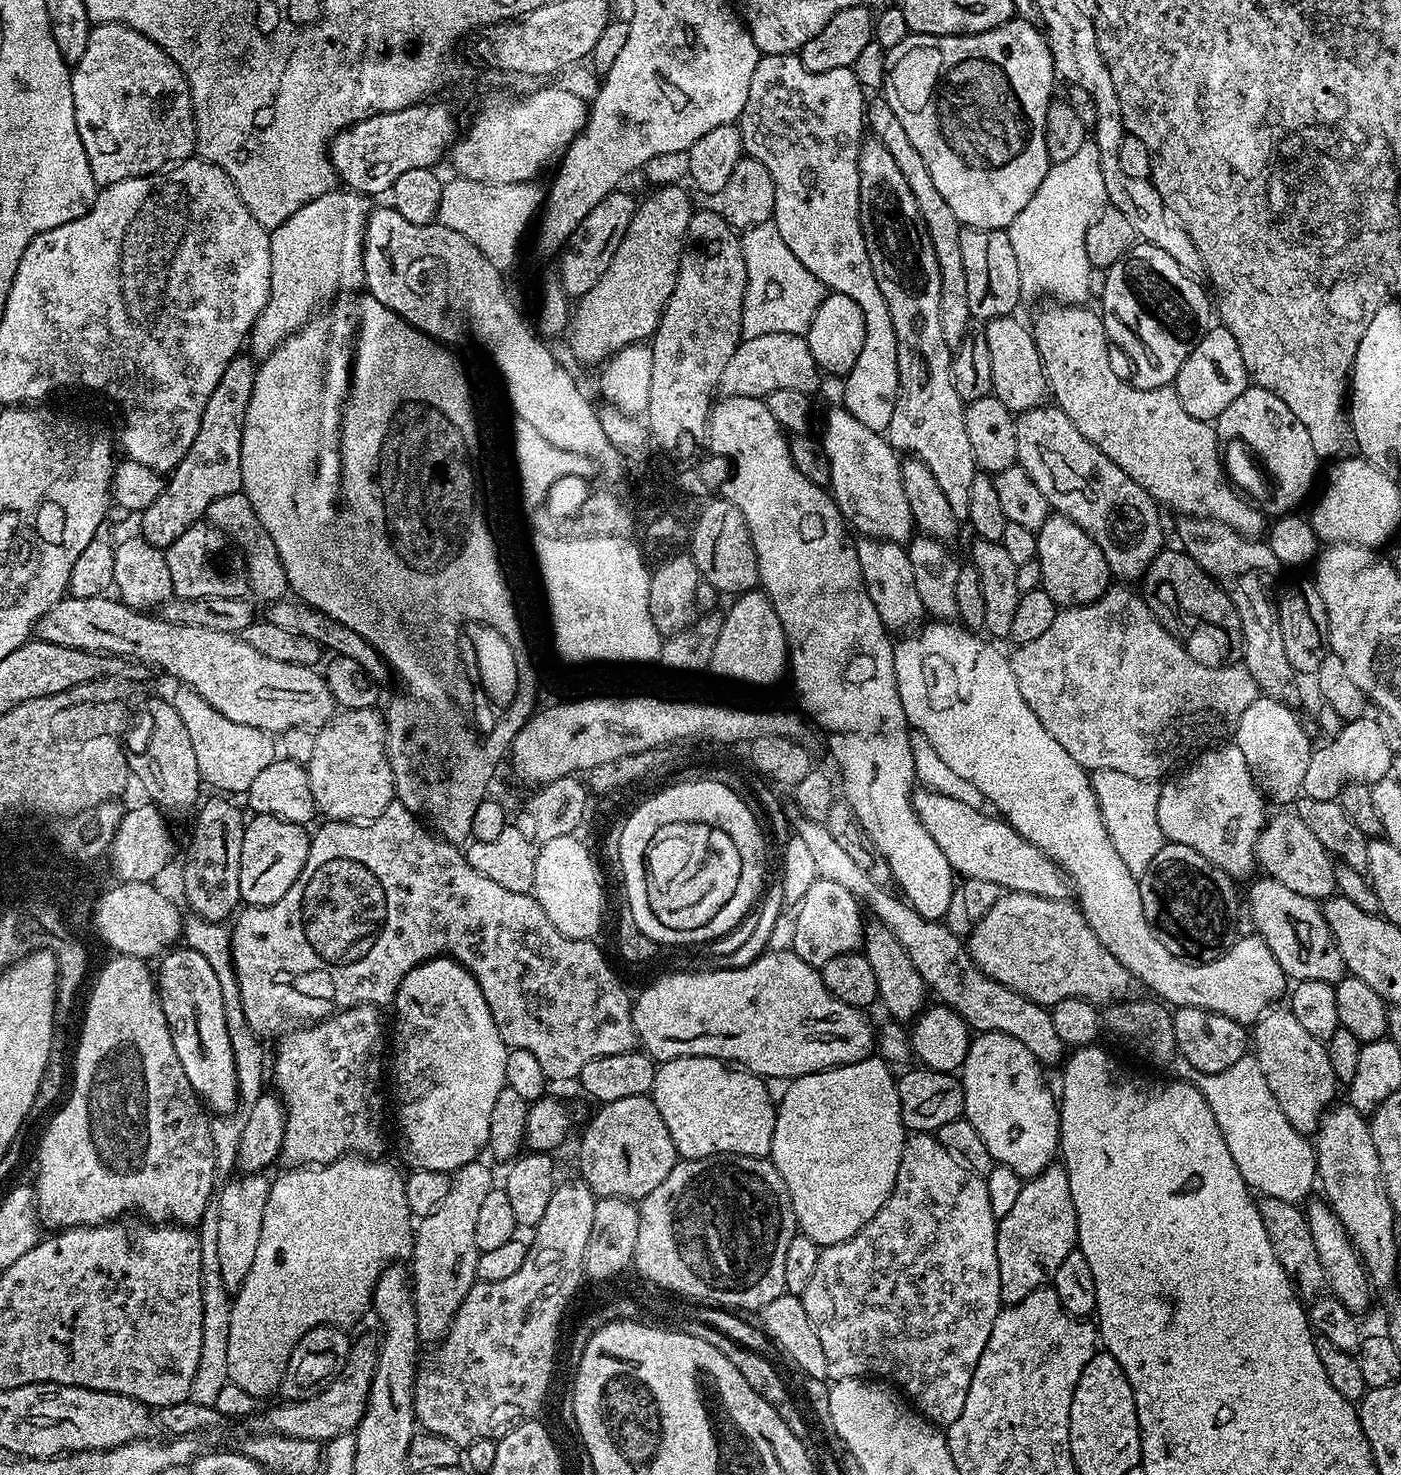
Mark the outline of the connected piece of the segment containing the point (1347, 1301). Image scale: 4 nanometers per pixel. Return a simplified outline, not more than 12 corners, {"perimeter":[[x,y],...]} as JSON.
{"perimeter":[[1323,1199],[1306,1215],[1327,1287],[1361,1314],[1374,1289],[1348,1231]]}

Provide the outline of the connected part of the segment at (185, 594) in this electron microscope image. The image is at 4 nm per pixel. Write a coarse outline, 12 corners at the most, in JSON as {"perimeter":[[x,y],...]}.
{"perimeter":[[201,522],[166,549],[182,598],[249,591],[244,554]]}

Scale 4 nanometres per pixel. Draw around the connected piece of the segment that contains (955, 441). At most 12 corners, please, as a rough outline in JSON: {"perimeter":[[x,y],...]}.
{"perimeter":[[880,140],[860,145],[862,234],[898,342],[886,433],[956,517],[978,469],[942,278]]}

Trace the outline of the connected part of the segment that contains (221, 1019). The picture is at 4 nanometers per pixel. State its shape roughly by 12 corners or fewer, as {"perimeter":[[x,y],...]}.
{"perimeter":[[163,953],[160,1005],[192,1089],[213,1113],[240,1095],[210,962]]}

